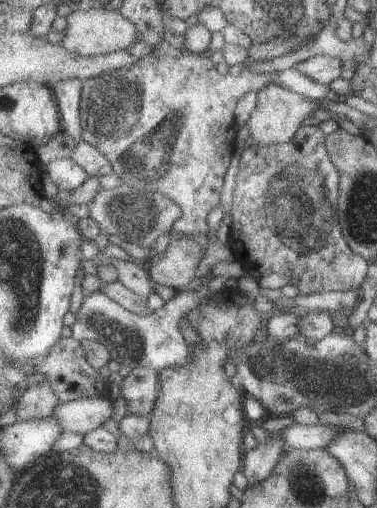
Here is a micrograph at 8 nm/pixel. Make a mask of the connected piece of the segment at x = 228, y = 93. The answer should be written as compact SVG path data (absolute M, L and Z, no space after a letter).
M223 32L213 35L210 49L202 54L192 54L185 45L182 45L183 49L179 51L171 47L168 41L164 41L158 46L152 46L153 54L138 59L132 69L106 73L83 83L83 140L102 151L123 183L138 190L164 193L180 205L184 223L182 227L176 225L174 229L184 231L184 235L202 233L208 237L211 233L208 215L220 204L224 177L236 151L236 137L240 125L236 122L234 113L240 99L250 91L258 92L262 85L268 85L270 82L283 84L287 89L314 100L322 100L330 89L295 68L284 72L254 74L245 67L236 77L230 74L220 75L216 64L212 63L211 55L216 50L222 51L226 44Z

